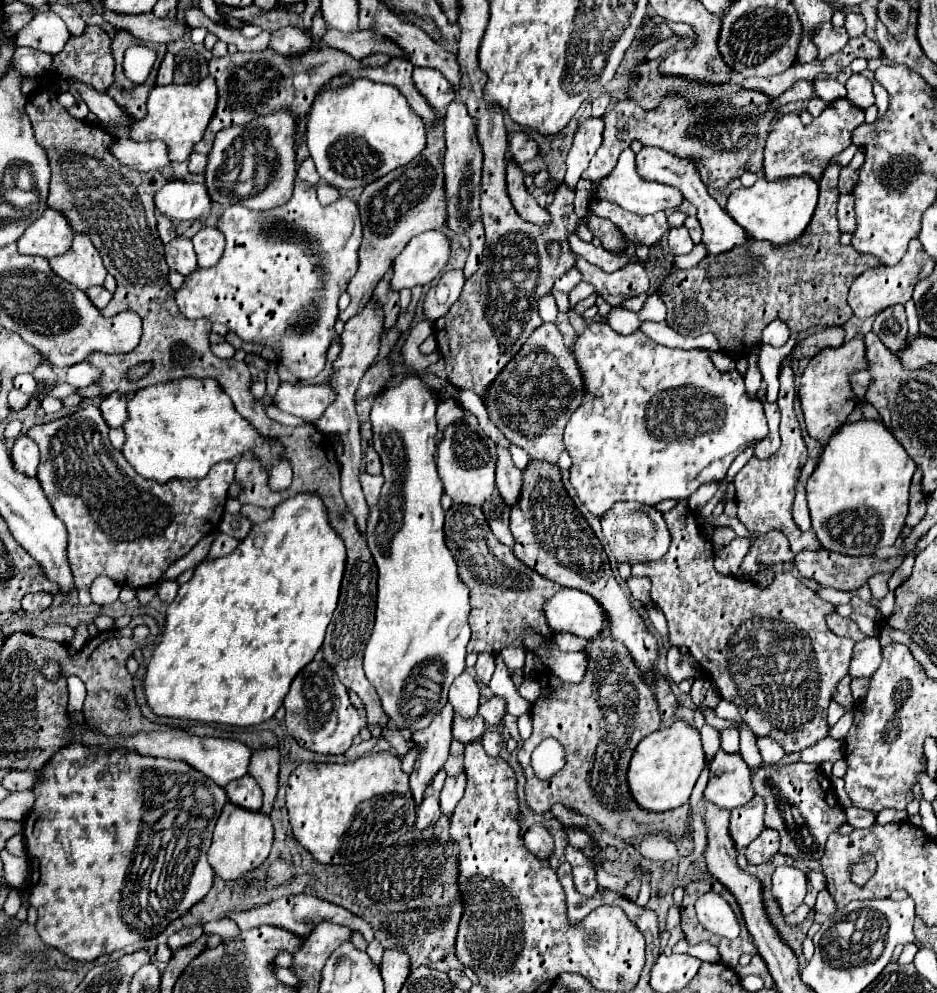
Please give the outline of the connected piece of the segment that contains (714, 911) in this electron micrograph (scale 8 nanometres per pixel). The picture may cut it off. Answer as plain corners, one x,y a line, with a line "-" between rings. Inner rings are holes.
705,892
699,896
697,904
697,918
705,930
717,936
739,936
739,920
727,900
717,892

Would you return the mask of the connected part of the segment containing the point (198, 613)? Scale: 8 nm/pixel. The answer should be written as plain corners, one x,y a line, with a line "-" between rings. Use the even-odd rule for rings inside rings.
303,492
303,494
289,498
287,502
281,502
279,506
275,506
273,516
269,520
265,520
263,524
253,526
251,532
247,534
247,538
241,540
239,546
231,554
215,558
215,560
203,560
195,568
193,578
179,588
177,598
167,606
165,632
163,632
161,644
153,650
153,658
151,658
151,662
147,666
147,674
145,674
145,696
147,696
151,710
159,716
187,718
187,720
199,720
199,722
219,722
219,724
227,724
227,726
255,726
255,724
269,720
277,712
277,708
283,704
283,698
289,692
291,680
297,676
297,672
303,666
307,666
313,660
313,656
317,654
317,650
323,644
325,630
337,608
339,588
341,588
341,580
345,574
345,560
347,560
345,542
337,534
337,530
331,528
327,508
325,508
321,496
317,496
317,492

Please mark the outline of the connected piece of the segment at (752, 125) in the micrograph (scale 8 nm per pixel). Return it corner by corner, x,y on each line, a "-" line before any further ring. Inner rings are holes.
739,90
731,98
713,102
681,102
681,118
667,118
661,110
641,110
635,102
623,100
605,112
603,120
607,128
603,132
603,144
581,178
595,182
607,176
619,154
637,138
643,144
663,148
673,156
689,158
707,188
725,190
727,184
743,172
759,172
763,168
763,144
777,114
779,110
771,108
771,96
759,90

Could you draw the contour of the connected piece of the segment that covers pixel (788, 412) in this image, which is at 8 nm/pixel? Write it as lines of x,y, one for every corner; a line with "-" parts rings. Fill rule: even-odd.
781,366
779,382
781,382
781,390
779,390
777,406
779,406
779,412
781,412
781,428
779,428
781,448
765,460
753,456
737,472
737,476
735,476
735,488
737,488
735,502
737,502
737,508
739,508
737,518
755,536
765,534
773,528
781,530
787,536
791,550
794,553
802,550
817,550
821,548
821,543
814,531
801,532
795,526
793,518
791,518
791,504
793,504
793,496
795,496
795,484
797,484
797,478
799,478
799,472
801,472
803,464
807,462
807,446
805,446
805,440
801,436
799,420
795,416
795,408
793,408
793,402
795,402
795,372
793,372
791,366

